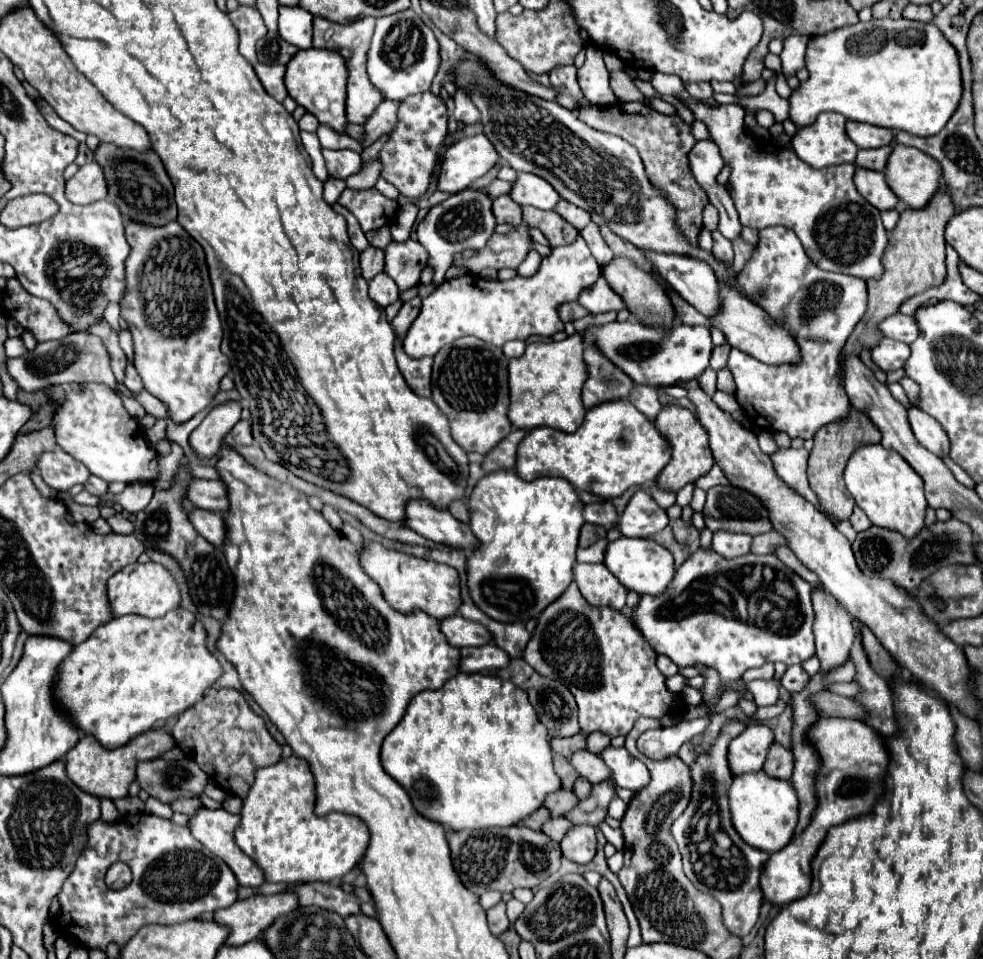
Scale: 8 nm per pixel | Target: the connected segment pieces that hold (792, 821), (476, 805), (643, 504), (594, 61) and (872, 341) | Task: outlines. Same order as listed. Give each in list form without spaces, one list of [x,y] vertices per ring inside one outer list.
[[[762,770],[756,774],[742,774],[734,778],[728,798],[730,798],[732,824],[748,846],[772,854],[782,850],[790,842],[798,822],[799,811],[796,792],[790,786],[790,782],[770,778]]]
[[[456,674],[450,678],[440,690],[424,690],[416,694],[400,720],[400,724],[386,736],[382,744],[382,766],[384,770],[406,790],[410,796],[416,812],[436,824],[442,824],[448,830],[478,830],[478,828],[492,828],[492,826],[514,826],[516,822],[528,818],[538,808],[544,806],[544,800],[548,794],[558,792],[562,788],[560,776],[554,772],[552,764],[552,748],[550,748],[550,736],[546,726],[538,720],[536,710],[532,710],[532,704],[528,702],[528,694],[514,686],[512,682],[494,678],[494,676],[482,676],[482,674]]]
[[[638,490],[626,504],[618,526],[624,536],[648,538],[648,536],[664,530],[668,526],[668,522],[670,520],[668,520],[666,510],[662,510],[648,492]]]
[[[588,44],[586,62],[578,70],[578,82],[584,90],[584,96],[596,106],[612,106],[618,102],[616,94],[610,88],[610,72],[604,66],[602,50]]]
[[[936,194],[932,198],[932,206],[926,206],[924,210],[904,210],[900,214],[900,220],[896,228],[890,234],[890,242],[884,252],[884,274],[876,282],[868,282],[868,310],[862,316],[862,320],[856,324],[854,332],[850,334],[844,354],[860,356],[862,350],[872,350],[884,334],[878,330],[878,324],[896,314],[900,306],[924,290],[932,286],[940,286],[946,278],[946,246],[944,246],[944,230],[950,218],[954,216],[954,206],[950,194]]]

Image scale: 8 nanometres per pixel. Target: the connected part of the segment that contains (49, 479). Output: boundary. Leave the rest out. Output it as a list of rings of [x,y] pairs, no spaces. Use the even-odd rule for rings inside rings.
[[[64,450],[44,452],[38,460],[38,472],[42,474],[44,482],[54,490],[62,492],[72,488],[74,484],[84,484],[90,478],[90,472],[84,464],[74,460]]]

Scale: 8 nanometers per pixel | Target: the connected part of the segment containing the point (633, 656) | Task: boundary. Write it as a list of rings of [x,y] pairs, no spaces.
[[[570,584],[570,586],[566,588],[566,592],[564,592],[558,600],[554,600],[554,602],[540,614],[538,626],[536,626],[536,630],[534,630],[534,634],[532,634],[532,638],[530,638],[530,642],[526,644],[526,648],[524,648],[524,652],[522,652],[522,658],[524,658],[538,674],[542,674],[542,676],[546,676],[546,678],[556,678],[558,682],[566,682],[568,690],[570,690],[570,692],[574,694],[574,698],[576,698],[576,704],[578,704],[578,718],[580,718],[580,730],[584,730],[584,734],[590,734],[590,732],[600,730],[600,732],[604,732],[604,734],[608,734],[608,736],[626,736],[626,734],[632,730],[632,726],[634,726],[634,722],[636,722],[638,716],[650,716],[650,718],[662,720],[664,716],[670,716],[670,714],[682,716],[684,710],[686,710],[684,698],[682,698],[680,694],[674,694],[674,692],[670,692],[670,690],[666,688],[666,676],[656,668],[656,652],[644,642],[644,638],[640,638],[640,634],[636,634],[636,628],[632,626],[632,622],[628,622],[628,618],[624,618],[624,614],[618,612],[618,610],[614,610],[614,608],[588,604],[588,602],[584,600],[584,596],[580,594],[580,590],[576,588],[576,584]]]

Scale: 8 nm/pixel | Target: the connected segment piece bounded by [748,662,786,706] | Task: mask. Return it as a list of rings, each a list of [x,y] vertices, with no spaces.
[[[778,662],[776,664],[776,676],[774,676],[774,680],[770,680],[770,682],[756,680],[756,682],[748,684],[748,690],[752,692],[756,706],[772,706],[778,700],[778,684],[780,684],[778,680],[784,674],[784,670],[786,670],[786,664]]]

